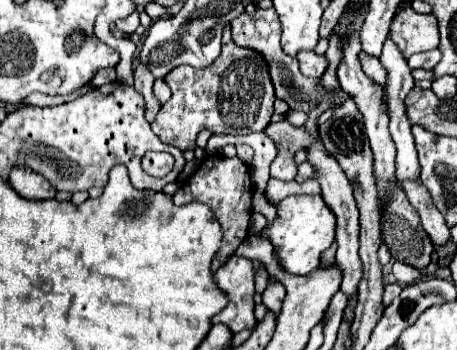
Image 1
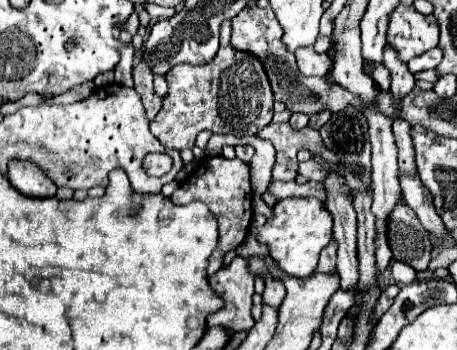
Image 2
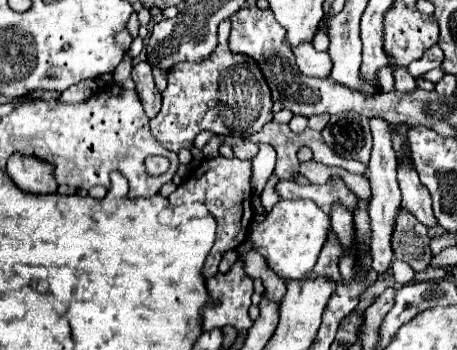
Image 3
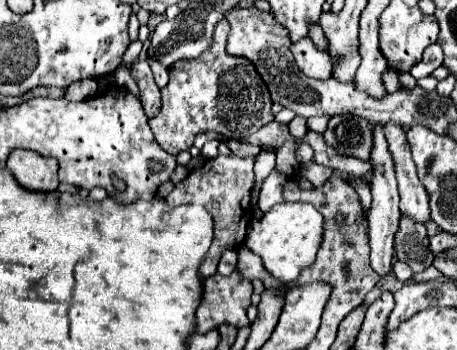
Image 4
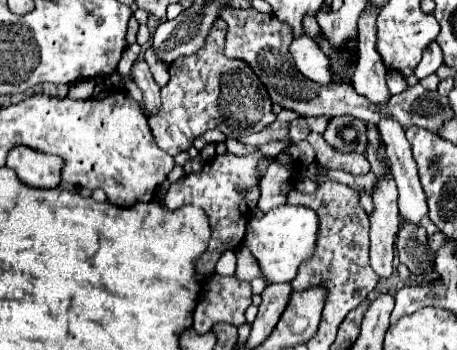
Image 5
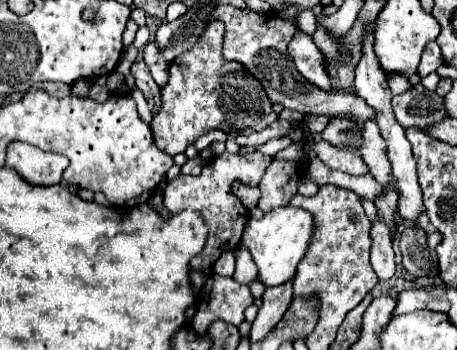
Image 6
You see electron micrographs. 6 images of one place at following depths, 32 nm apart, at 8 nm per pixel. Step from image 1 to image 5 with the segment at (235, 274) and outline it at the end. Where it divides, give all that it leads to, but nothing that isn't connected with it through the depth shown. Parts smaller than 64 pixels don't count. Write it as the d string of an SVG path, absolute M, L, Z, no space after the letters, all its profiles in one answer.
M208 276L202 284L202 294L194 310L194 330L198 334L206 334L216 322L228 322L234 326L246 324L244 312L252 304L250 296L250 284L236 276Z

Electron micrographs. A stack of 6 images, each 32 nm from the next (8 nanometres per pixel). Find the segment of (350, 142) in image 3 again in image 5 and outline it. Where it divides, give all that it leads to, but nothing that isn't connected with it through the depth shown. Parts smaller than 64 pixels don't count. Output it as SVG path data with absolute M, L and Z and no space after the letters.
M352 116L330 118L330 124L324 132L324 140L340 152L358 152L364 156L368 148L366 122L354 120Z

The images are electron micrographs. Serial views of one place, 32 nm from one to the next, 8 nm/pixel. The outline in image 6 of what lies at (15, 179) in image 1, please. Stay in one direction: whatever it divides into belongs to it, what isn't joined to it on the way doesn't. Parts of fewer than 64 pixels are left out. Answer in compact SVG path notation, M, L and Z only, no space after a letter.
M10 144L6 166L14 168L28 184L54 186L60 184L68 160L54 152L44 152L30 144Z

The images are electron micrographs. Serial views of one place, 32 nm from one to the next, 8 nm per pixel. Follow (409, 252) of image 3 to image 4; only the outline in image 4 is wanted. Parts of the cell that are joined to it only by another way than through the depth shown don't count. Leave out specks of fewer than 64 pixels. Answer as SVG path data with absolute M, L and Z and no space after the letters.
M400 216L400 226L394 238L394 248L398 260L406 262L412 270L414 266L430 266L434 262L434 254L428 246L426 226L416 224L410 216Z

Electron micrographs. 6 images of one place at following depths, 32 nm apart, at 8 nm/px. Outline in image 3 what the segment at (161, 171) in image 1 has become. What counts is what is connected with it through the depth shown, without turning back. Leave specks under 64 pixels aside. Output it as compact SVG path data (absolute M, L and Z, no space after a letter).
M150 156L145 160L146 170L151 176L159 176L168 170L170 160L164 156Z

